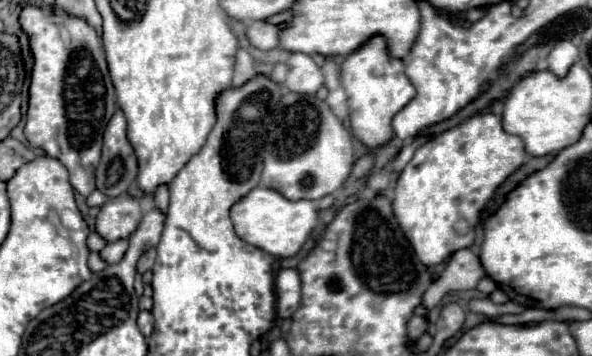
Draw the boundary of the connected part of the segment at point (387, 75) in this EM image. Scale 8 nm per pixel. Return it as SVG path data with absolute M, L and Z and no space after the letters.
M383 35L369 37L359 49L349 53L341 63L341 85L349 97L351 131L367 147L377 147L393 137L393 115L415 97L415 87L405 75L403 59L391 57L387 39Z

